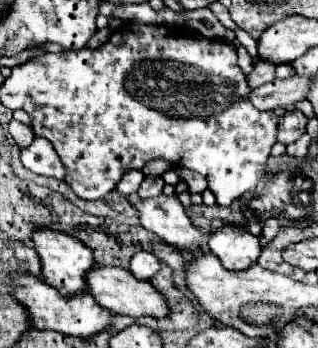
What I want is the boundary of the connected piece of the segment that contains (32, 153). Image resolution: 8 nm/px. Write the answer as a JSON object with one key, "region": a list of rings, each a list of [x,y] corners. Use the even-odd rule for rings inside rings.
{"region":[[[34,136],[34,142],[22,150],[20,160],[24,168],[34,174],[64,180],[64,166],[60,166],[60,158],[56,158],[56,152],[52,150],[52,144],[46,138]]]}

